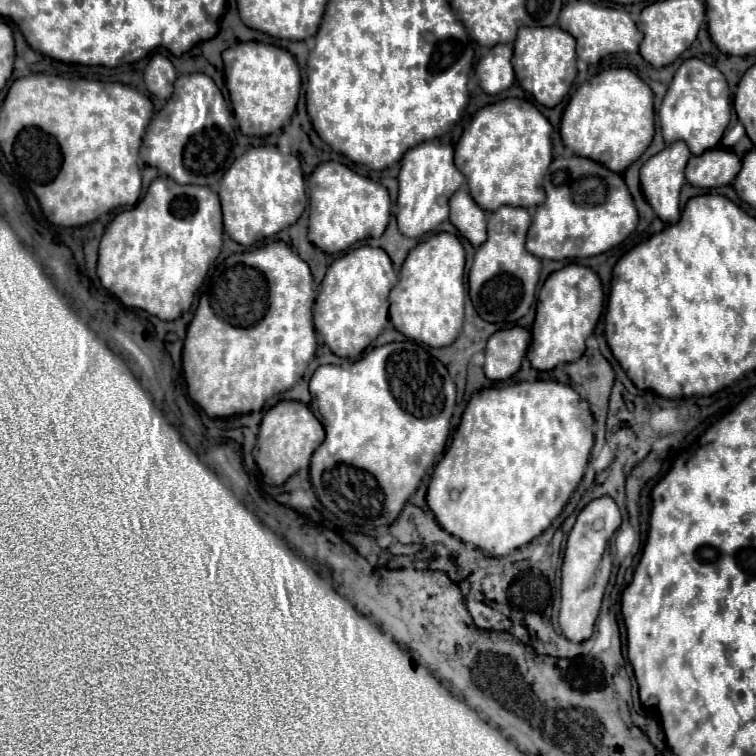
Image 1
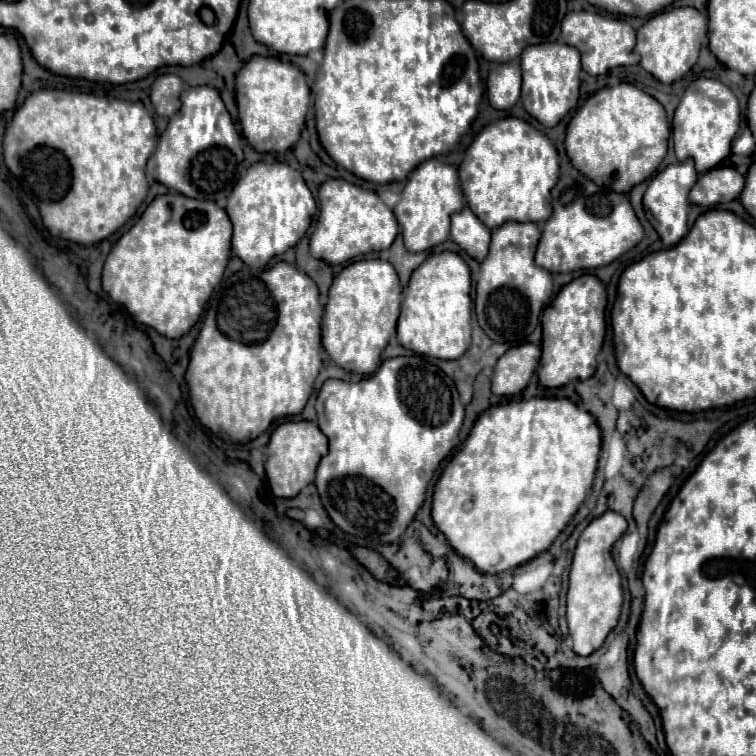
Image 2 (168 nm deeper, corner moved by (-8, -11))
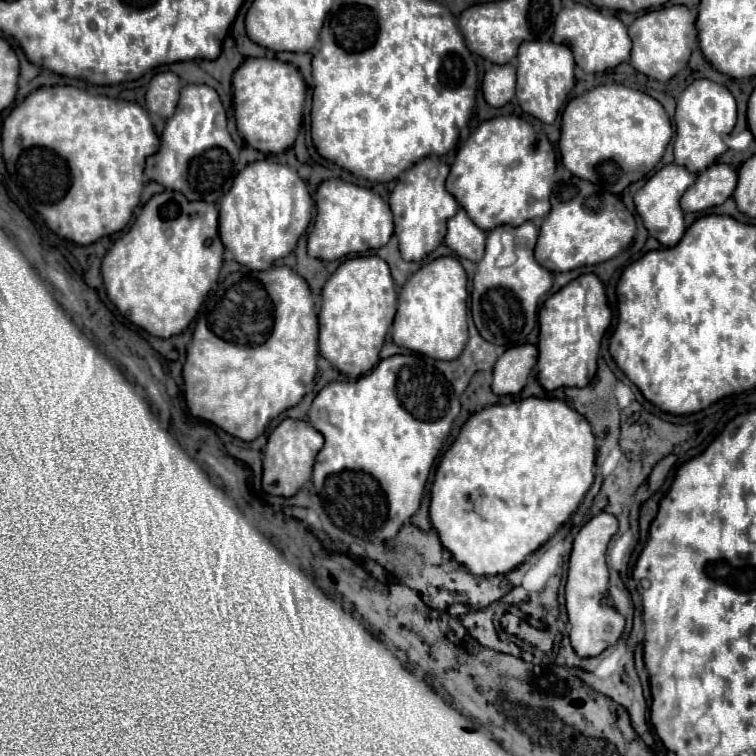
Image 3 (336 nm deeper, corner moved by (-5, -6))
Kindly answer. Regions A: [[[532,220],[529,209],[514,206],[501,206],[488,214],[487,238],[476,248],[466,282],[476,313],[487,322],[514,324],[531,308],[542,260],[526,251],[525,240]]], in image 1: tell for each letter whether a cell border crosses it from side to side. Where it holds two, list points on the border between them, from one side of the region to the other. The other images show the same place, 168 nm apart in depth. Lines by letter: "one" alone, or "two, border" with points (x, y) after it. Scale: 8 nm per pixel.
A: one

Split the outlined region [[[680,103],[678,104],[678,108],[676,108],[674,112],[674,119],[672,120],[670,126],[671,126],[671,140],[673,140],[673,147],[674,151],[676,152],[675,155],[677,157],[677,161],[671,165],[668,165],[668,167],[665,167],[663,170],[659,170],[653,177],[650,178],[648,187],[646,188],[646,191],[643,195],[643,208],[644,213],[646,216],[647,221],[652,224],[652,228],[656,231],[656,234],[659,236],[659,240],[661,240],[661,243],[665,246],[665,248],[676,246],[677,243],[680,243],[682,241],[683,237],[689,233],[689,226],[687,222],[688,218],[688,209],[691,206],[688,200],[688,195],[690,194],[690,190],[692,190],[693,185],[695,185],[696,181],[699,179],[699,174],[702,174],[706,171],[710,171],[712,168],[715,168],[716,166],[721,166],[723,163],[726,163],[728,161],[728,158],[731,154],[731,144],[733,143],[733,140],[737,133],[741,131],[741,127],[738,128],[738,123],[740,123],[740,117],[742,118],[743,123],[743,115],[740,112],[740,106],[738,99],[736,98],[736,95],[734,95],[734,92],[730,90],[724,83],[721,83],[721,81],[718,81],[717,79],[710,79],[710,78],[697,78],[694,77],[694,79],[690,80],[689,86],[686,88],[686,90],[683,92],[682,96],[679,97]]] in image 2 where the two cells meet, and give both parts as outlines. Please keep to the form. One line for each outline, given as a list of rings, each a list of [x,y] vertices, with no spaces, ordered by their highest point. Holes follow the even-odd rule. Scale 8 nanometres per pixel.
[[[694,77],[679,99],[680,103],[670,124],[670,139],[674,143],[677,161],[692,158],[699,174],[726,163],[731,154],[731,144],[741,131],[741,127],[738,128],[740,117],[743,123],[741,108],[734,92],[717,79]]]
[[[688,158],[683,162],[675,162],[665,169],[659,170],[649,180],[643,195],[644,213],[665,248],[676,246],[689,233],[687,218],[691,204],[688,195],[698,179],[699,173],[696,171],[693,159]]]

